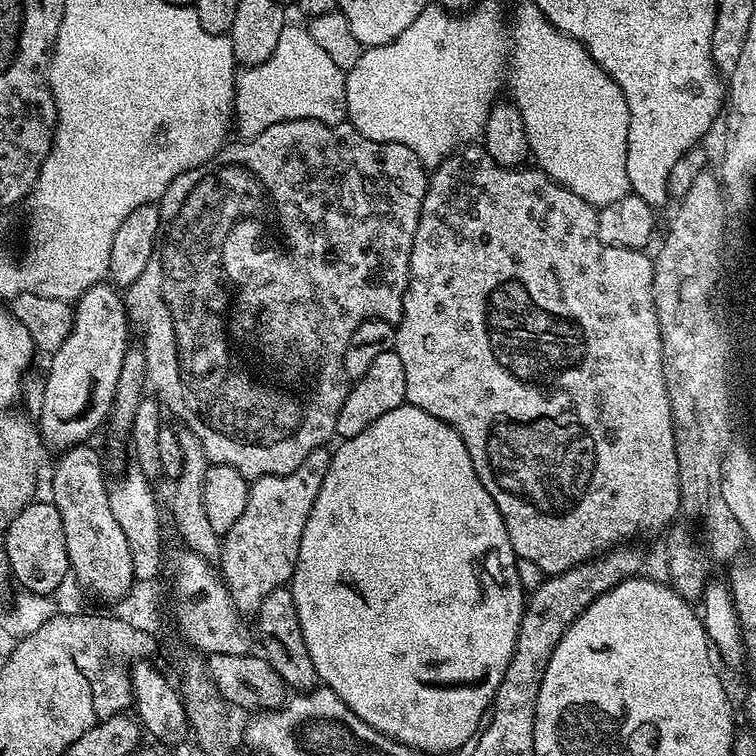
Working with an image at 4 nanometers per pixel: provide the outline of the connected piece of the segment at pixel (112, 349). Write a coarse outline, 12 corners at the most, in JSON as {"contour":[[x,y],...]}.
{"contour":[[111,283],[75,301],[51,353],[40,435],[91,441],[112,415],[130,347]]}

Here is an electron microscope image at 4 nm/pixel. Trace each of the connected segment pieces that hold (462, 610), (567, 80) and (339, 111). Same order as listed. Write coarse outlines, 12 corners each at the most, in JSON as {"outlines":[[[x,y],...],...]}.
{"outlines":[[[462,438],[337,445],[290,581],[319,683],[479,733],[526,588]],[[535,2],[512,96],[535,167],[593,206],[629,195],[628,100]],[[285,23],[236,77],[235,131],[348,120],[345,72]]]}

